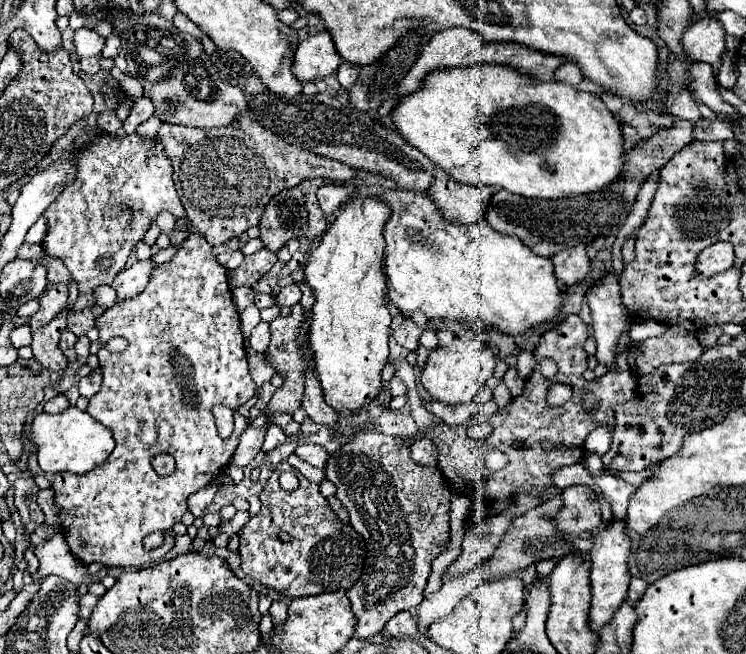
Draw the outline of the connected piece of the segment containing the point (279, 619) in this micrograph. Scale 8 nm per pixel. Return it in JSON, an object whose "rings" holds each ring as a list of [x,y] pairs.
{"rings":[[[279,600],[279,602],[273,602],[269,614],[271,614],[271,618],[273,618],[273,626],[275,626],[275,628],[283,626],[283,622],[287,620],[287,606],[285,606],[285,602],[281,602],[281,600]]]}

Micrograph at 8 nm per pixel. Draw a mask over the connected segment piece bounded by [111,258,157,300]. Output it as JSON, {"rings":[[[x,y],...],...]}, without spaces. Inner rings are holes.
{"rings":[[[149,258],[149,260],[143,260],[143,262],[135,262],[133,266],[121,270],[111,284],[117,290],[119,300],[125,300],[125,298],[137,296],[137,292],[143,292],[143,288],[151,280],[151,274],[153,274],[155,268],[157,268],[157,264]]]}

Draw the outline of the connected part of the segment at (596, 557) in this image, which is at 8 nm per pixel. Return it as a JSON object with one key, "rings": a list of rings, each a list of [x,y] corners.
{"rings":[[[613,518],[613,522],[609,526],[597,530],[595,546],[589,552],[589,558],[591,558],[591,596],[593,596],[591,612],[589,612],[591,614],[589,616],[589,626],[597,636],[601,636],[601,630],[613,620],[617,608],[627,598],[629,580],[631,580],[631,574],[629,574],[629,568],[627,568],[629,546],[631,546],[631,542],[627,540],[623,520]]]}

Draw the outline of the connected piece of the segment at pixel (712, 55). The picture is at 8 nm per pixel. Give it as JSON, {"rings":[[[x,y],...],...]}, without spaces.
{"rings":[[[713,14],[693,22],[683,34],[683,48],[687,48],[687,56],[691,56],[691,60],[713,60],[717,74],[725,52],[725,28],[719,18]]]}

